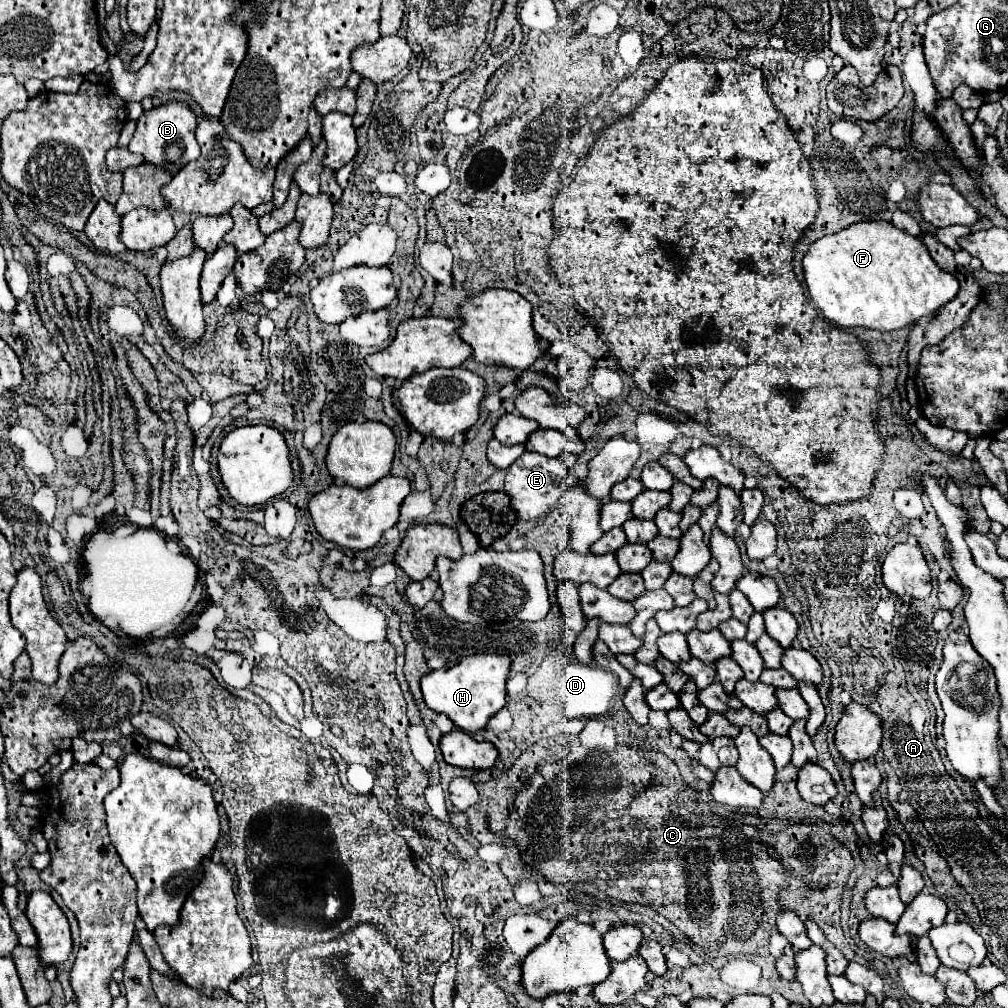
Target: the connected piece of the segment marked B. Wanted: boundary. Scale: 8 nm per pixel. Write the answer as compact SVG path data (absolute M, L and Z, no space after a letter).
M169 102L165 106L143 112L137 122L137 130L129 142L129 150L143 156L143 162L163 168L167 174L175 176L183 166L199 156L199 144L195 140L197 120L185 102Z

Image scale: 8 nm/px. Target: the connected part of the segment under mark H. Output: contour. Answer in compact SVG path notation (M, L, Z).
M477 654L465 656L459 664L451 668L439 668L421 678L421 690L425 704L445 714L453 724L465 732L479 732L487 726L489 718L505 706L505 682L509 674L511 660L503 654Z

